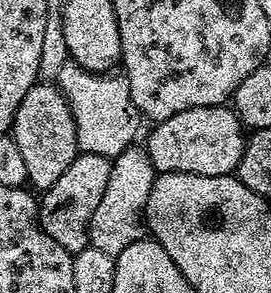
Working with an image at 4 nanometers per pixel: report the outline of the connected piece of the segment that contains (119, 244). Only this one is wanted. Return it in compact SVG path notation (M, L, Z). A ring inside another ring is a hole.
M132 144L112 159L108 188L104 188L104 196L100 204L96 204L96 212L92 212L91 246L100 248L100 252L117 256L120 252L124 252L124 248L128 248L128 244L144 237L144 215L148 204L148 192L152 192L155 177L156 171L152 160L141 145Z

